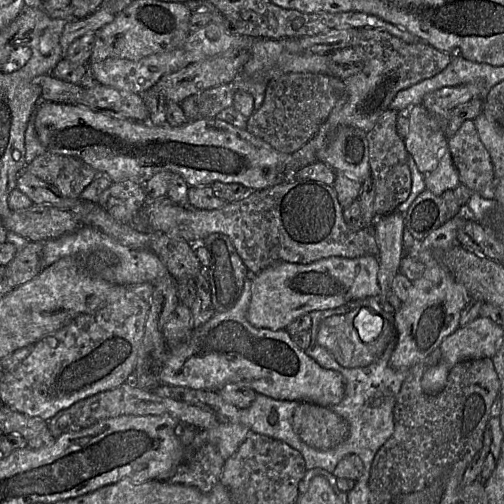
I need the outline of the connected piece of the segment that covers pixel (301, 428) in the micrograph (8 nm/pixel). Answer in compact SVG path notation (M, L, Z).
M307 402L294 410L292 428L304 443L318 450L335 448L349 434L348 423L331 408Z

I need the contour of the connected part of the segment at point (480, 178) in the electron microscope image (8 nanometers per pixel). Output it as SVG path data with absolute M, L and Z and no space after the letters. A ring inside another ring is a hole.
M474 120L464 121L458 131L448 138L448 148L460 182L470 190L477 192L494 179L490 155L479 138Z

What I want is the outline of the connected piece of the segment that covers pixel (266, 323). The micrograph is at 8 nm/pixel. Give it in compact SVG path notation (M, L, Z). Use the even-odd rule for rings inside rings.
M376 255L329 257L310 264L277 262L252 276L248 322L256 328L285 329L298 317L315 310L338 308L349 301L378 296L379 261Z

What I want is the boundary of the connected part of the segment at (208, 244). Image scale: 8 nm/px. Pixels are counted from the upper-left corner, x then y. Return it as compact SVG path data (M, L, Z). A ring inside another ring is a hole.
M210 234L203 245L209 252L210 263L207 268L201 266L201 273L209 282L215 313L225 312L238 301L249 272L227 236Z

